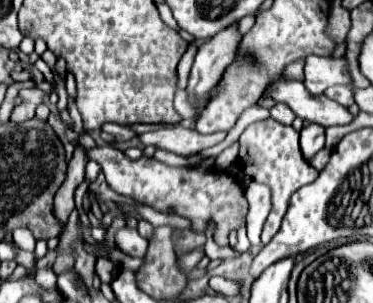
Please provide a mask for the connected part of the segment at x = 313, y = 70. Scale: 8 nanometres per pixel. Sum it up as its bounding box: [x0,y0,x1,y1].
[303,55,351,95]

